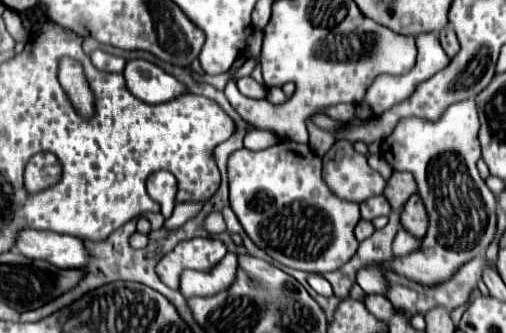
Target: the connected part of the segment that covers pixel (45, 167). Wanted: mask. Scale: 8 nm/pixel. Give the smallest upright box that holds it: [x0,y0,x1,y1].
[24,153,62,193]

